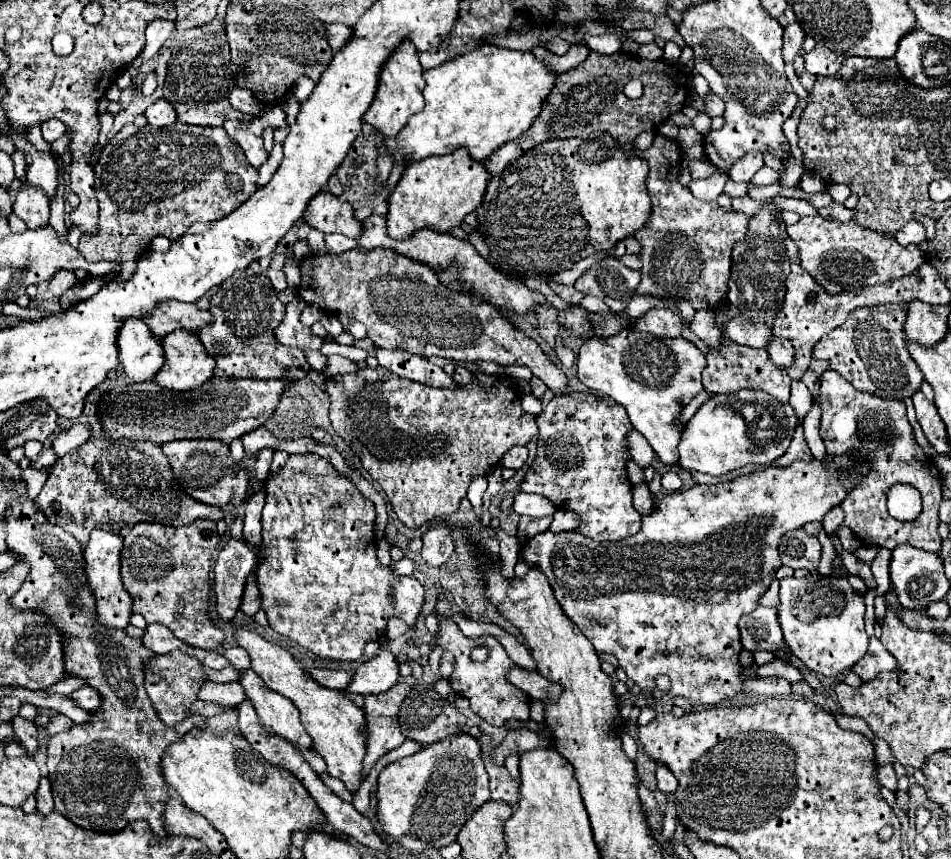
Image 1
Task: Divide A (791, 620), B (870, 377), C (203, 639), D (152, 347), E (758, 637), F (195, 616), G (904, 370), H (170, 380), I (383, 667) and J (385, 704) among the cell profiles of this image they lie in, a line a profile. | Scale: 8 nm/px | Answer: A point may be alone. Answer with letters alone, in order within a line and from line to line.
A
B G
C F
D
E
H
I
J

